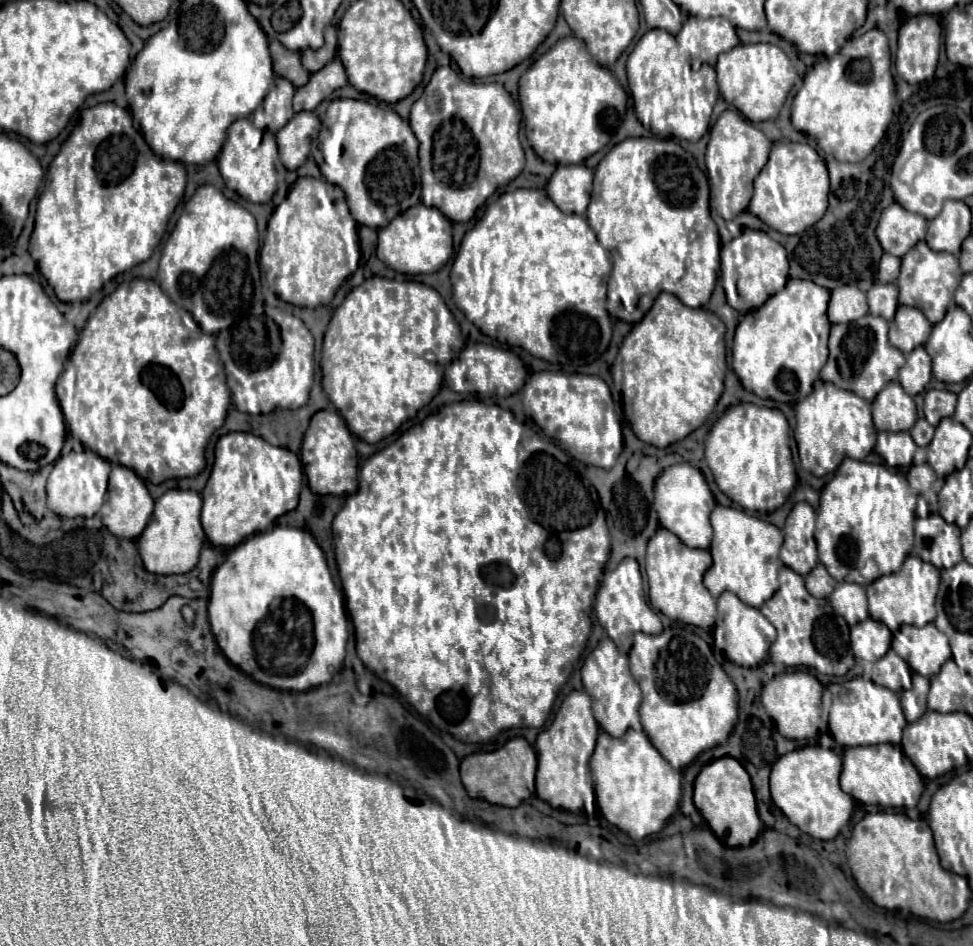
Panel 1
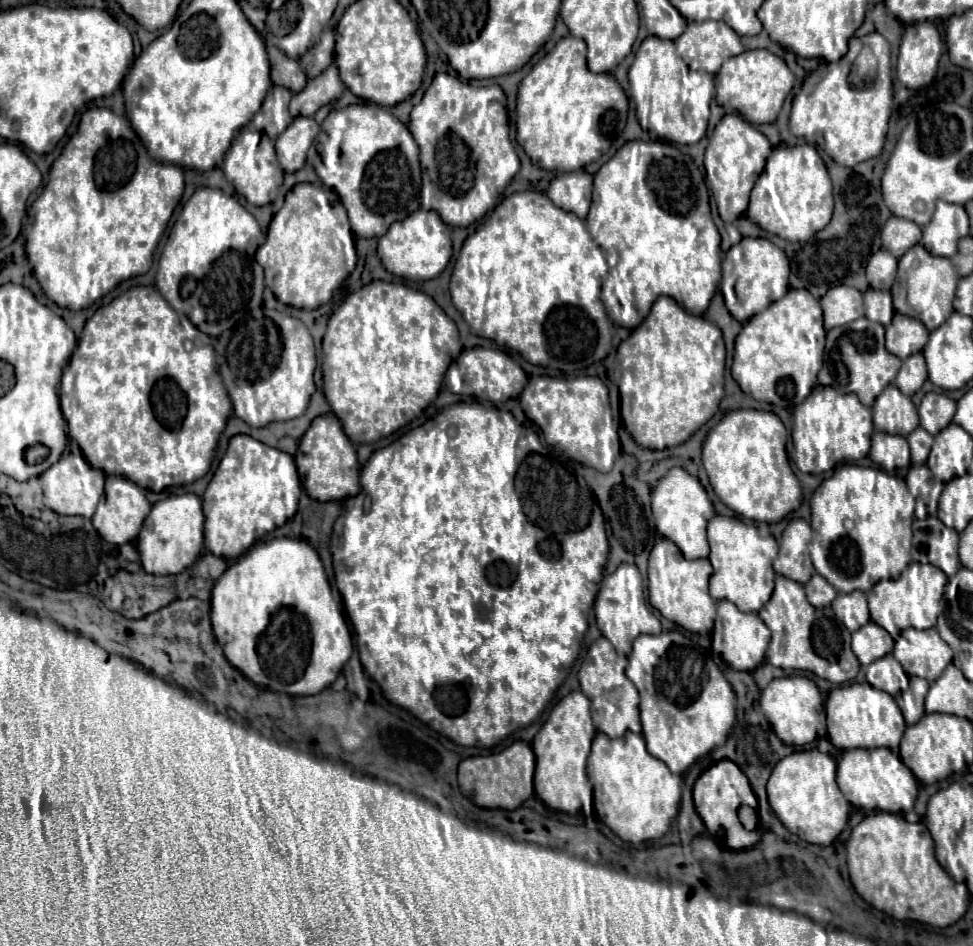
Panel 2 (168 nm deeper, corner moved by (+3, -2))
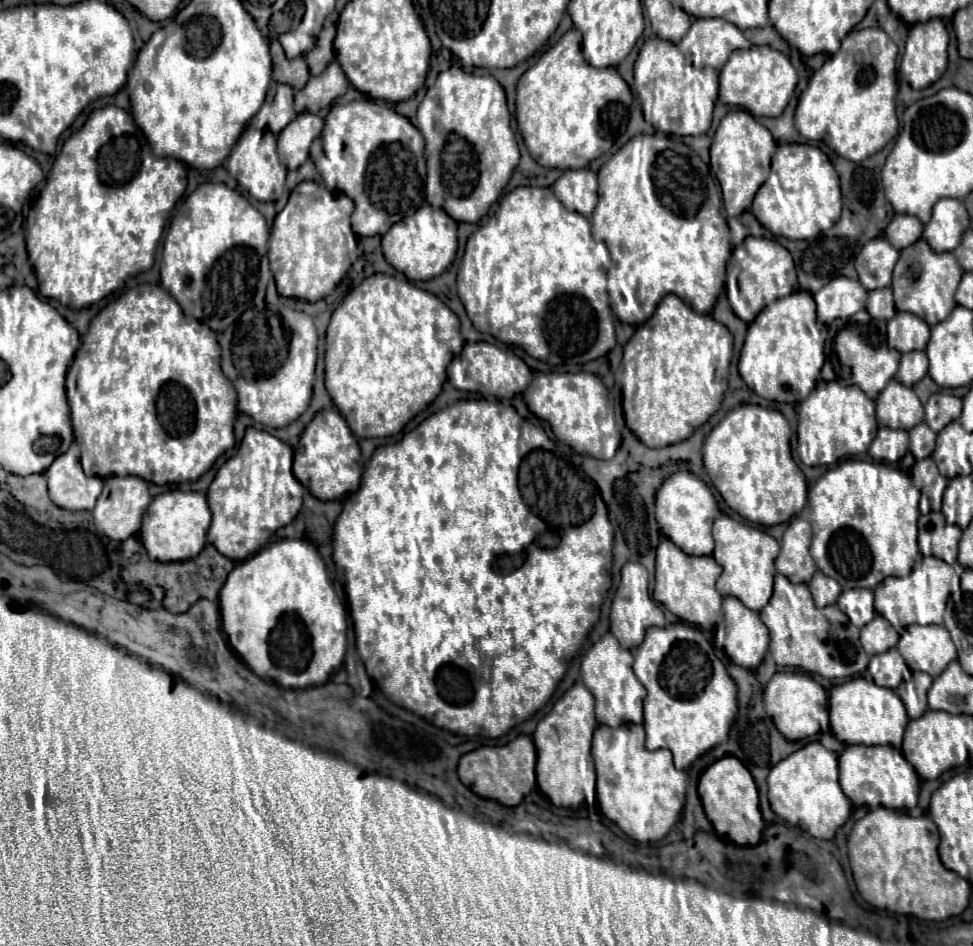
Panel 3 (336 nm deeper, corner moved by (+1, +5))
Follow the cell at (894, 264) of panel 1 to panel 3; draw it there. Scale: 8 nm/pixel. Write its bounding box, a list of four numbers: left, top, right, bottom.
[856,237,898,289]

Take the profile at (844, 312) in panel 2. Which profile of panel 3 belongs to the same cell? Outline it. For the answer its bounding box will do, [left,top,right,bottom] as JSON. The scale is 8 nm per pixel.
[814,277,868,325]

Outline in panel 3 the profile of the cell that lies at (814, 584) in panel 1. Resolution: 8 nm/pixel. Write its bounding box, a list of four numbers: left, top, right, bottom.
[808,571,842,607]

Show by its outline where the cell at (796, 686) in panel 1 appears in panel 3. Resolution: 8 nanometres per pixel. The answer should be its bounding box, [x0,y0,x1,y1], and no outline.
[764,673,830,741]

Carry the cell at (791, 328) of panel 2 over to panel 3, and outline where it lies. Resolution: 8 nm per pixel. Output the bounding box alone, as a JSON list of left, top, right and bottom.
[738,291,826,403]

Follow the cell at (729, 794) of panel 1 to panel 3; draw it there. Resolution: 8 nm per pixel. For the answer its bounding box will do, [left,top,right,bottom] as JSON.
[698,757,764,847]

